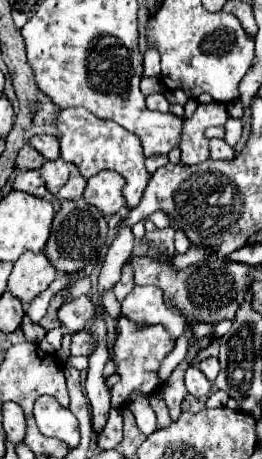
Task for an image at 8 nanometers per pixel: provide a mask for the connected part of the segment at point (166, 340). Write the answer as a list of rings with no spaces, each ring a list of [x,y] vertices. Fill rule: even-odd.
[[[125,316],[117,318],[117,330],[121,330],[121,332],[115,338],[115,346],[113,346],[111,358],[115,362],[115,374],[119,376],[119,382],[111,388],[111,406],[113,408],[123,408],[123,404],[129,402],[129,396],[131,396],[133,390],[141,390],[141,392],[151,394],[161,384],[159,378],[157,378],[157,368],[159,368],[161,360],[173,350],[175,338],[169,332],[165,332],[165,330],[161,330],[157,326],[137,324],[137,322],[133,322],[133,320],[125,318]],[[147,340],[157,350],[147,354]]]

